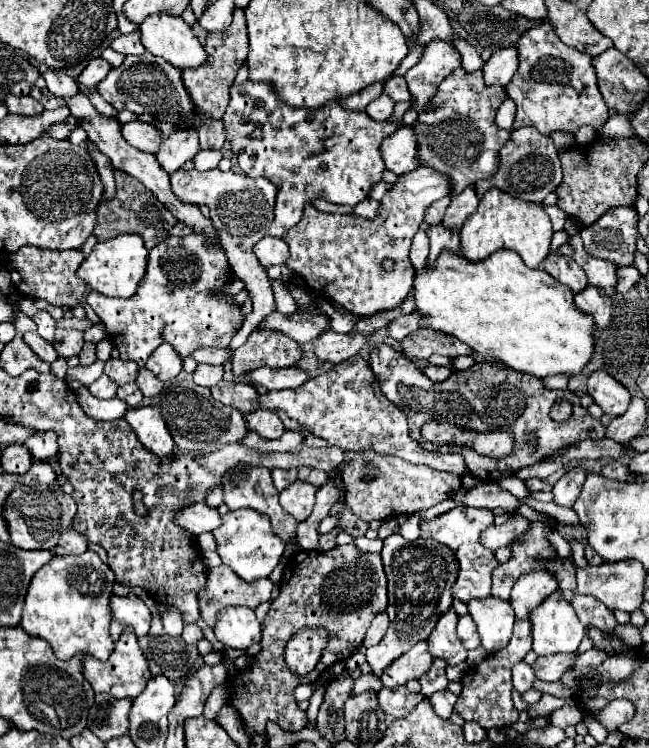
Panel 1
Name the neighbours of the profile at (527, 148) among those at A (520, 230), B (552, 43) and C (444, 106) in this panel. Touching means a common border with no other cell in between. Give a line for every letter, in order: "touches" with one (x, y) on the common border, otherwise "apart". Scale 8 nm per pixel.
A: touches (510, 194)
B: touches (534, 127)
C: touches (497, 163)

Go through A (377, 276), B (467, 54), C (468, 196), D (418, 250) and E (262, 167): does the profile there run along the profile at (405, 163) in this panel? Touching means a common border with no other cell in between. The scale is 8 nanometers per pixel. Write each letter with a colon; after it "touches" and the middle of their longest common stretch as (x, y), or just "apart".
A: touches (409, 171)
B: apart
C: apart
D: apart
E: touches (380, 147)

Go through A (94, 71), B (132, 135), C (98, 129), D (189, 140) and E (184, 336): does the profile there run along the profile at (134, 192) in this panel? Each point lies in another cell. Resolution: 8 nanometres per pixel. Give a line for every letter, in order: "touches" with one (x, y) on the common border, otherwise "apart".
A: apart
B: apart
C: touches (149, 190)
D: apart
E: touches (160, 242)

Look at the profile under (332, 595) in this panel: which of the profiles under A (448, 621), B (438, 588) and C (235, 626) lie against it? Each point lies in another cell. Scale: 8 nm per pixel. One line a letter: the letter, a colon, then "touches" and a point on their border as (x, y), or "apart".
A: apart
B: touches (386, 580)
C: touches (261, 633)

